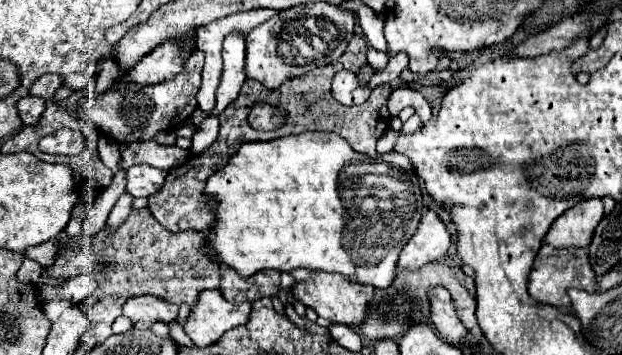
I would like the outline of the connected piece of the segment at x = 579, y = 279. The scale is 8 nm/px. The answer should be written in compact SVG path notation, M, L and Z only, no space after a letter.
M543 245L529 275L529 293L539 303L549 303L557 309L571 309L571 299L567 291L571 287L577 287L591 293L595 291L595 283L597 279L589 265L585 249L553 249L549 245Z

